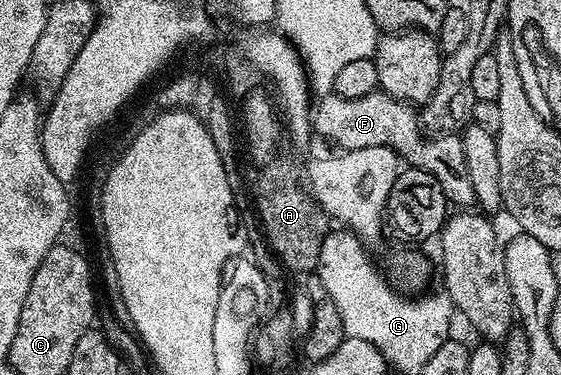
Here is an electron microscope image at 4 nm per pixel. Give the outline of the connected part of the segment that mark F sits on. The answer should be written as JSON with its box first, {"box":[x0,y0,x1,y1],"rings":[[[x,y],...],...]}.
{"box":[312,91,475,207],"rings":[[[375,91],[360,95],[360,99],[346,99],[338,93],[327,93],[317,102],[312,113],[312,129],[326,141],[339,145],[339,150],[391,149],[406,160],[407,166],[428,171],[442,185],[447,202],[454,207],[470,207],[475,204],[472,182],[468,175],[468,163],[464,163],[462,138],[457,133],[427,135],[420,113],[415,106],[398,101],[388,93]]]}

